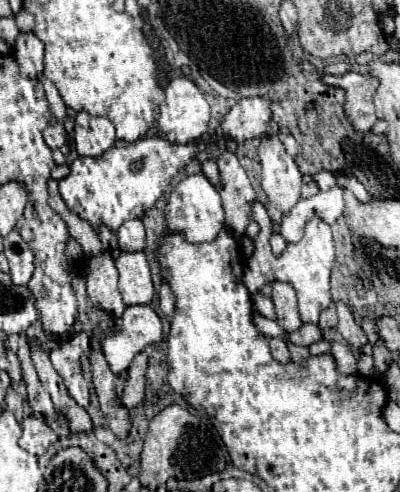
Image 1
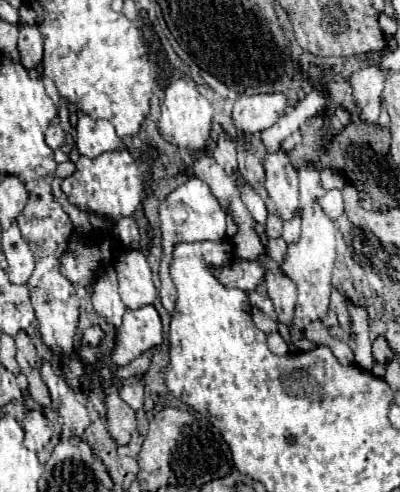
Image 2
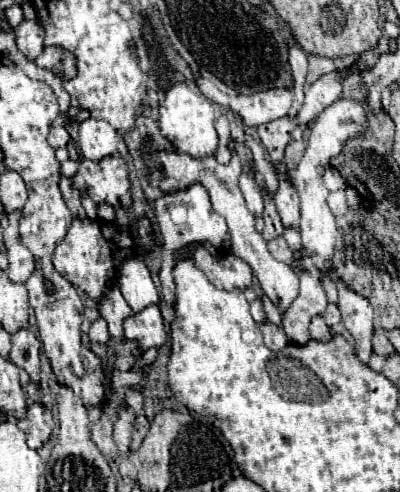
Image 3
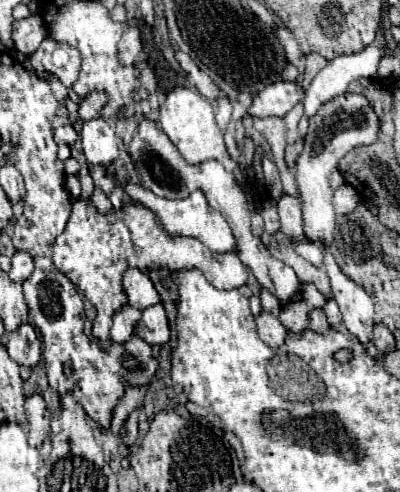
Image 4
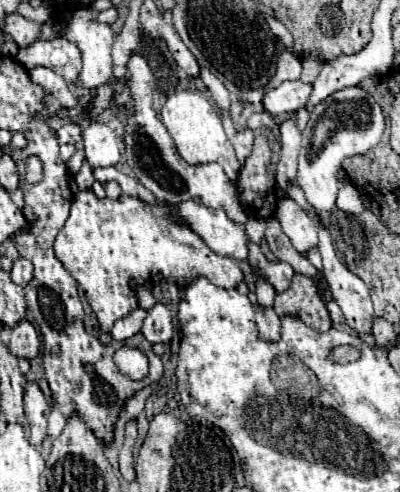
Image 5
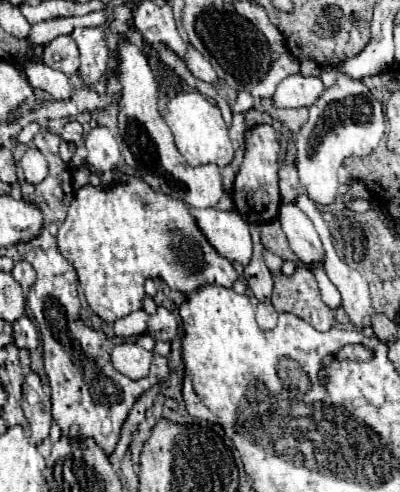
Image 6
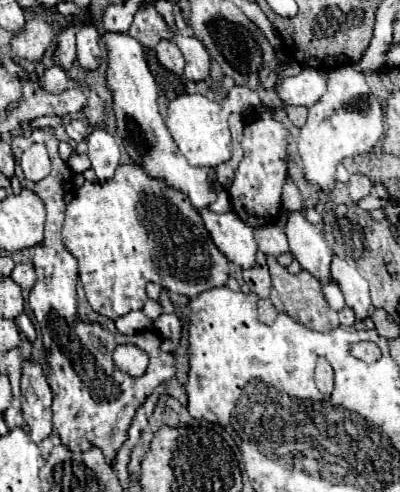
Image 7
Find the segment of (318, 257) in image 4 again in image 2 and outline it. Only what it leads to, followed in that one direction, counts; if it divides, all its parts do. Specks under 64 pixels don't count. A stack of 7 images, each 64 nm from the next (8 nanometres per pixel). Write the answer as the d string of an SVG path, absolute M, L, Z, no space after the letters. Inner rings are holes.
M298 210L290 220L284 220L284 230L282 230L282 238L288 244L294 244L300 238L300 220L302 220L302 210Z

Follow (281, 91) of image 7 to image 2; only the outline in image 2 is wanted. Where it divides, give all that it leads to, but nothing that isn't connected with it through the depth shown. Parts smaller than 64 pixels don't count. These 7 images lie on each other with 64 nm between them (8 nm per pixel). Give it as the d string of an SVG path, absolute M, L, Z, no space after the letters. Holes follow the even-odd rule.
M256 94L256 96L240 96L232 110L232 120L238 132L244 136L252 136L254 132L268 130L276 120L286 112L286 98L282 94Z

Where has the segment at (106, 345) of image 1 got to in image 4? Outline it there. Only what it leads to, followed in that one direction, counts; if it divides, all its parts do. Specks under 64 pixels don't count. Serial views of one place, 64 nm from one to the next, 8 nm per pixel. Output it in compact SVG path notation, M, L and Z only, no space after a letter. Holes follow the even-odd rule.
M154 304L142 310L142 318L134 328L134 334L140 336L150 346L166 344L170 340L170 328L168 328L168 320L162 304Z

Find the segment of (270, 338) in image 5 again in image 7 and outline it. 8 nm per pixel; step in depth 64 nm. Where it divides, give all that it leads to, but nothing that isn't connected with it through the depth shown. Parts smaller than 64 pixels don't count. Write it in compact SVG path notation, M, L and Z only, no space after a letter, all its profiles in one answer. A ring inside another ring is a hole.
M258 300L258 316L260 316L260 322L262 324L274 324L274 320L276 320L276 308L272 306L272 302L270 300Z

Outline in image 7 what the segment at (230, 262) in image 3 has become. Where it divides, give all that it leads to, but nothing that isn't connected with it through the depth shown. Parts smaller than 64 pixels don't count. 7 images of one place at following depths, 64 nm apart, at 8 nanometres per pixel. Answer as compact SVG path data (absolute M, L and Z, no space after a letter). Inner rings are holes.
M124 164L116 170L114 178L104 182L104 184L92 184L92 182L84 182L82 188L78 188L76 192L76 198L68 204L66 208L66 220L64 220L64 226L62 226L62 244L66 246L66 250L78 260L78 274L80 274L80 282L84 286L84 292L86 292L86 298L92 306L94 312L110 318L110 320L116 320L124 314L128 314L130 310L141 310L144 305L144 300L147 300L146 284L148 280L150 282L158 282L160 286L168 288L170 292L176 292L176 294L184 294L184 296L196 296L200 292L206 292L210 288L216 288L216 286L226 286L228 278L230 278L230 266L228 266L228 260L226 256L212 244L204 224L202 224L202 218L198 214L198 210L190 204L190 200L182 194L182 192L176 192L174 188L168 188L162 180L152 180L144 174L142 168L138 168L136 164Z

